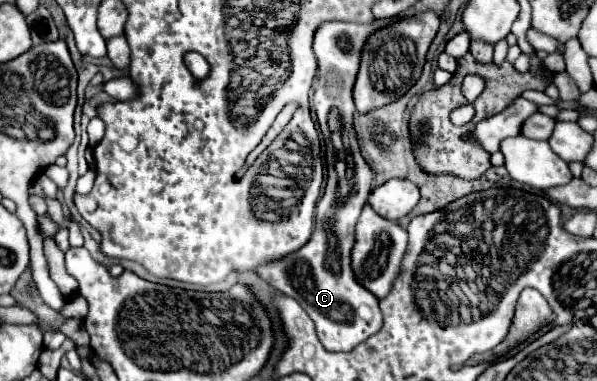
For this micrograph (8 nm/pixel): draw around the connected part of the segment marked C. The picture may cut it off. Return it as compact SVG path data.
M401 16L371 20L367 24L325 22L317 30L313 50L319 60L319 82L313 94L313 104L325 140L325 162L329 170L325 194L317 204L317 222L309 242L299 250L257 268L261 280L303 306L315 322L319 342L329 352L349 352L369 336L377 334L383 326L379 300L355 282L349 266L351 246L355 244L355 222L373 190L373 170L361 156L357 132L353 128L353 84L359 72L361 52L369 36L397 20L401 20Z

